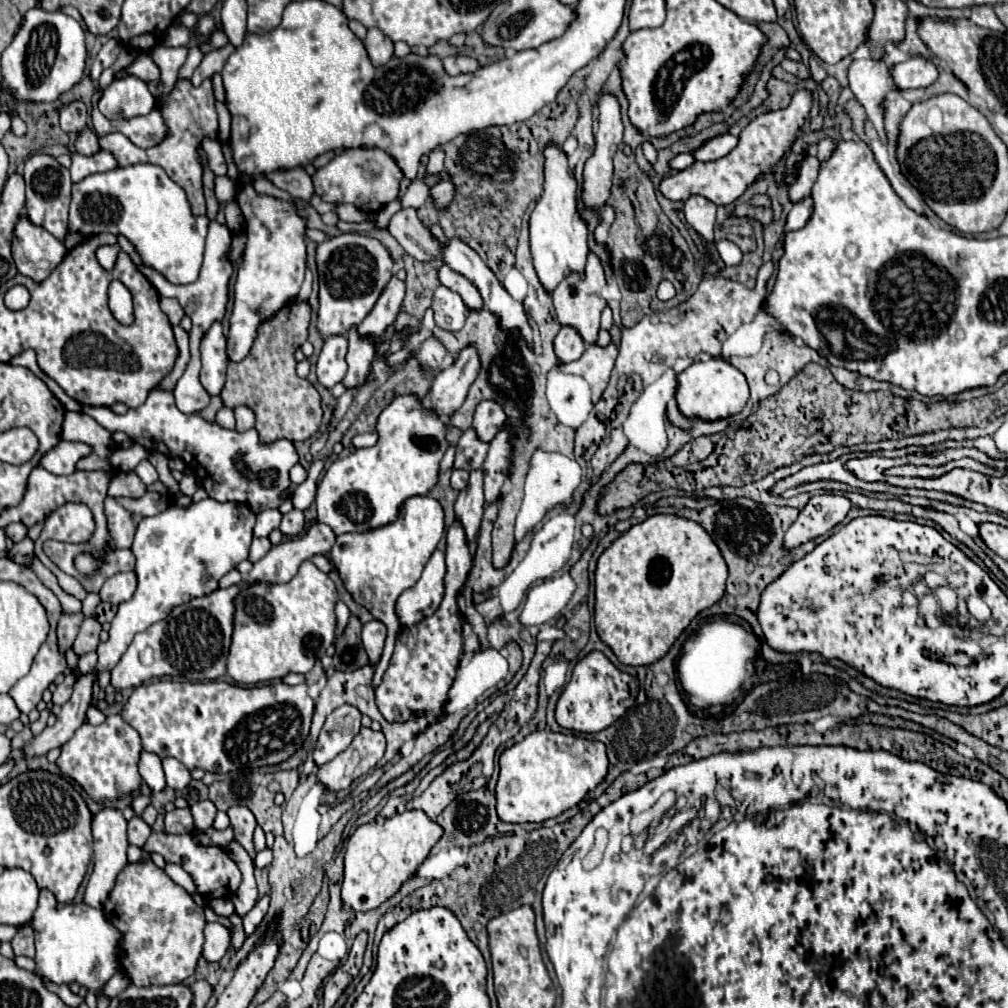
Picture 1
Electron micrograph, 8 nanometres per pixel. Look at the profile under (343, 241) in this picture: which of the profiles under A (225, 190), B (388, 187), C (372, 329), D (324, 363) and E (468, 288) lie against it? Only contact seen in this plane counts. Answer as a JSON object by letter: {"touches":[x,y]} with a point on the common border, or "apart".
{"A":"apart","B":"apart","C":{"touches":[376,301]},"D":{"touches":[336,335]},"E":"apart"}

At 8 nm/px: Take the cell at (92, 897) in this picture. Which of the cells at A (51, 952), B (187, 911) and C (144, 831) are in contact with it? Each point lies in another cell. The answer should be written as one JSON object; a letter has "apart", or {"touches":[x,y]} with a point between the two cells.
{"A":{"touches":[91,906]},"B":{"touches":[113,886]},"C":{"touches":[126,834]}}

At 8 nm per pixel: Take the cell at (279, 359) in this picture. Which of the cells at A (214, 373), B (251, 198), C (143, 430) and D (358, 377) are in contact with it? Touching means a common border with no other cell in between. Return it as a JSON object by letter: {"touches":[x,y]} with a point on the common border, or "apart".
{"A":{"touches":[225,378]},"B":{"touches":[257,332]},"C":{"touches":[272,441]},"D":"apart"}

